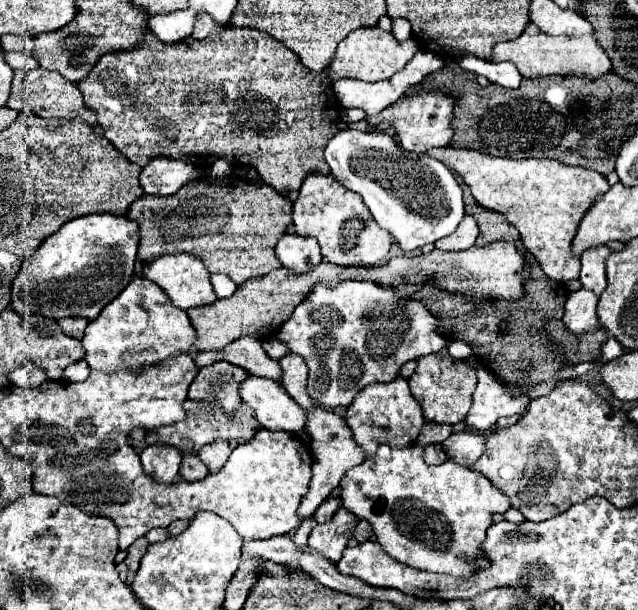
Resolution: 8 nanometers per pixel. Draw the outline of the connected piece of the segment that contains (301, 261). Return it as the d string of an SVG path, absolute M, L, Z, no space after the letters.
M285 234L277 242L275 254L281 266L295 274L303 274L321 262L319 244L315 242L315 238L299 238L293 234Z

